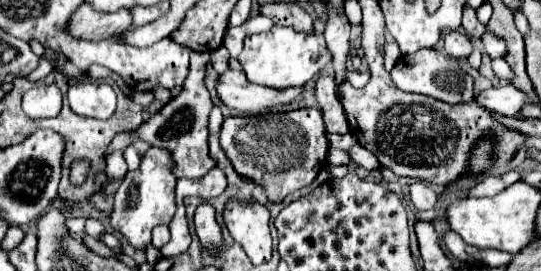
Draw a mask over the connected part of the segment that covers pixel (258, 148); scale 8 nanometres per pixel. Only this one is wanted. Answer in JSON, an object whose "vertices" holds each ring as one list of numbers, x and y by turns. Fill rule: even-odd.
{"vertices":[[319,109,227,117,221,127,221,147,241,177,259,183,271,203,281,203,293,191,307,187,327,163,327,139]]}

